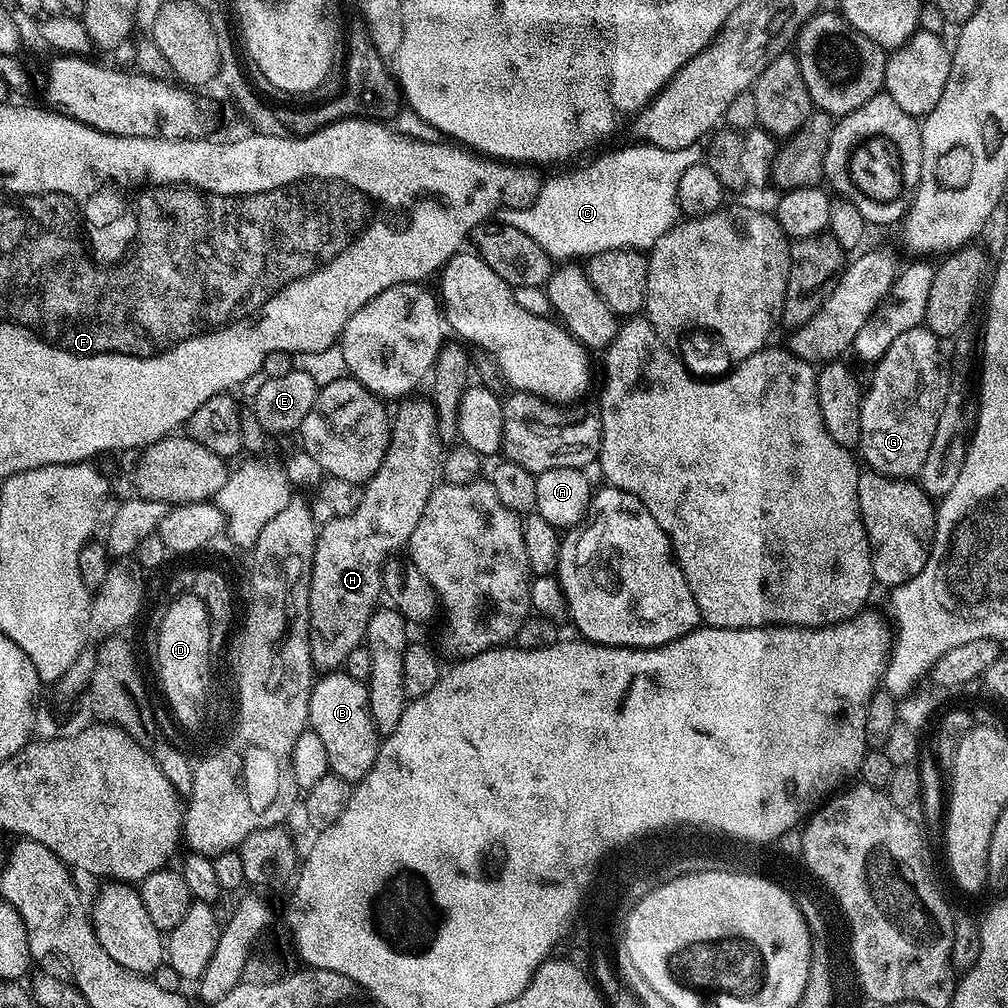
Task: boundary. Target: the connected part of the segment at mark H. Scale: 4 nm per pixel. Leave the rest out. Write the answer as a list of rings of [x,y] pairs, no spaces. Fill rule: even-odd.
[[[420,394],[401,399],[397,404],[400,405],[396,412],[394,408],[394,415],[390,420],[392,437],[382,458],[382,466],[378,466],[376,473],[363,485],[357,508],[353,513],[335,516],[319,525],[316,533],[308,603],[308,638],[313,669],[320,674],[343,669],[346,654],[365,643],[366,626],[382,600],[380,571],[384,569],[384,561],[407,545],[410,534],[414,534],[414,526],[418,526],[418,518],[422,518],[422,510],[426,510],[430,494],[436,489],[442,476],[442,457],[446,448],[440,442],[435,405],[431,399],[424,397],[423,400]]]

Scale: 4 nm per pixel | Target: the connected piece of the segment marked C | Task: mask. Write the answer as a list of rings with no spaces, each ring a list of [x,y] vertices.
[[[643,142],[637,148],[624,148],[621,152],[608,152],[597,160],[589,162],[585,168],[576,168],[573,172],[564,172],[561,176],[552,176],[543,181],[538,190],[538,198],[525,208],[503,208],[498,213],[501,224],[514,226],[522,234],[534,238],[542,250],[556,262],[572,262],[581,256],[587,258],[605,252],[611,248],[634,248],[651,250],[678,223],[681,215],[678,198],[678,182],[690,166],[701,163],[702,148],[700,144],[691,144],[682,150],[655,148],[653,144]]]

